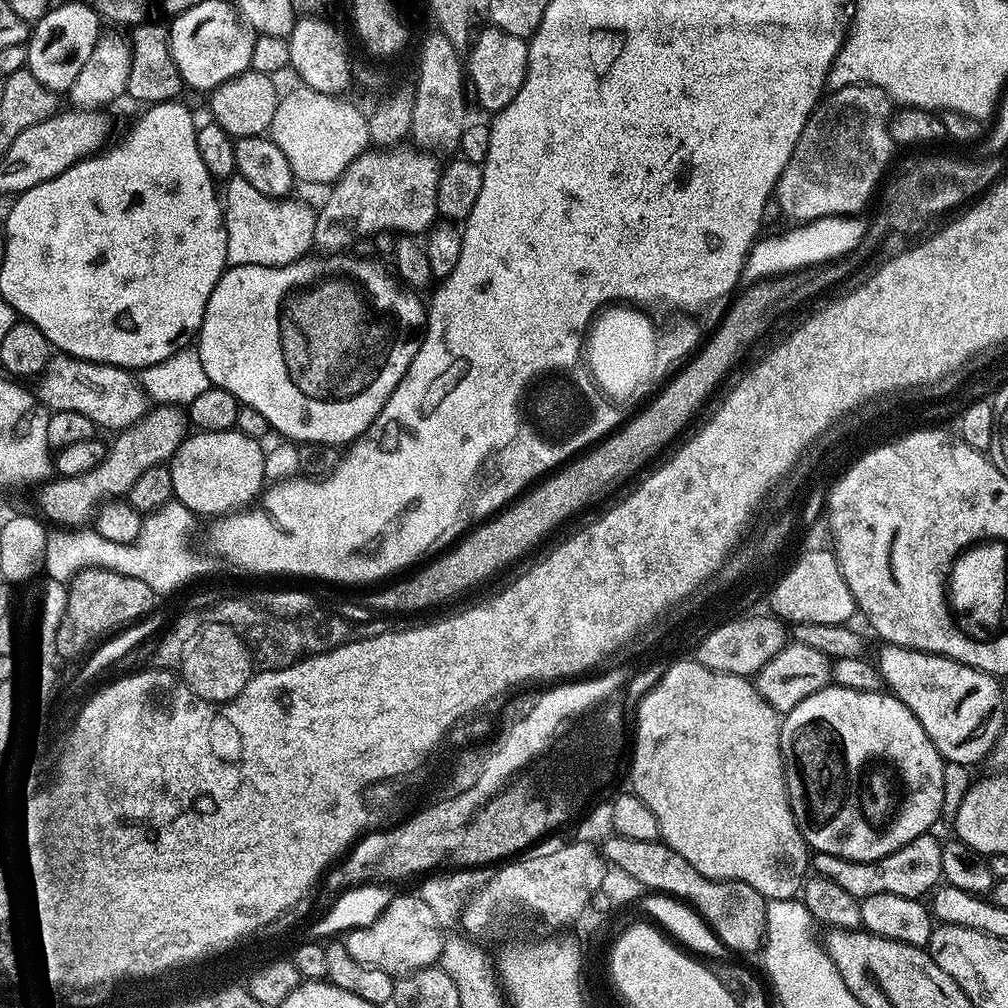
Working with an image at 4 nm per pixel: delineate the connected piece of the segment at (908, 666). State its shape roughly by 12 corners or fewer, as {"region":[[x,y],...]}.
{"region":[[885,643],[880,679],[945,761],[975,766],[1006,721],[1001,681]]}

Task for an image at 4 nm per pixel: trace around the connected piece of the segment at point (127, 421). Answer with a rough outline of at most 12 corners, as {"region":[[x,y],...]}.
{"region":[[53,355],[38,399],[119,434],[150,399],[129,369]]}

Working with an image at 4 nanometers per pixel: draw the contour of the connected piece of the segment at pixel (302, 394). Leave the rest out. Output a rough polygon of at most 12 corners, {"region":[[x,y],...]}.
{"region":[[375,259],[229,267],[209,385],[348,446],[426,304]]}

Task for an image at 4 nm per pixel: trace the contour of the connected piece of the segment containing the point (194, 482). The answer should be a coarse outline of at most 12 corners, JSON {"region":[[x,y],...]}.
{"region":[[193,431],[170,461],[173,497],[200,518],[247,509],[265,445]]}

